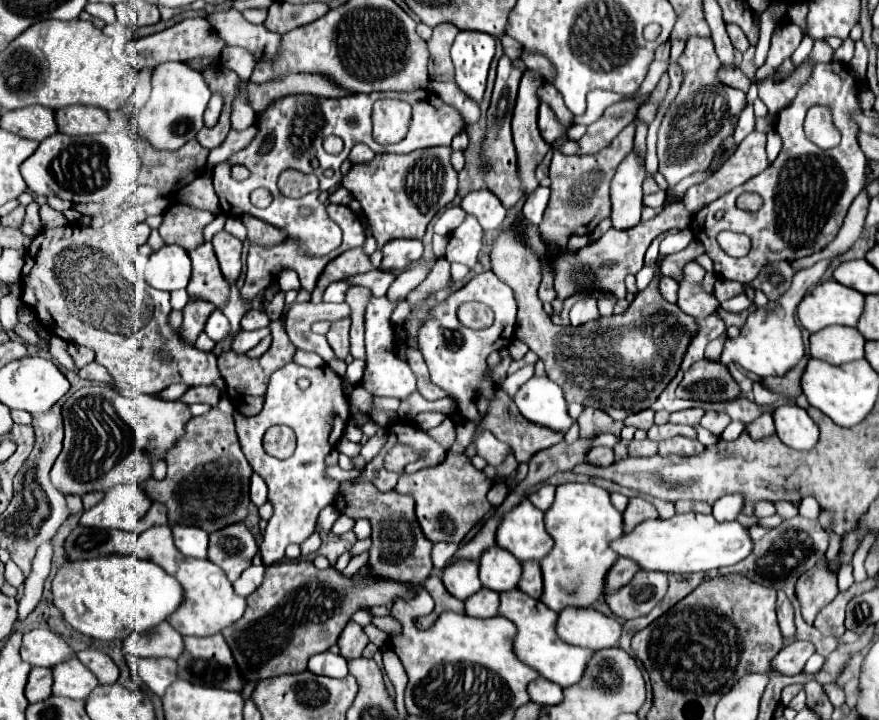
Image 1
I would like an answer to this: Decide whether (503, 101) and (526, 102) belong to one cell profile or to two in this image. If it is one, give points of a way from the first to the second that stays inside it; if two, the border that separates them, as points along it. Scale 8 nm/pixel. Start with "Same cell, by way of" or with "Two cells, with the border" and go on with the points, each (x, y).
Two cells, with the border (524, 68), (524, 74), (520, 81), (518, 96), (516, 99), (515, 109), (512, 117), (512, 137), (517, 151), (519, 174), (522, 182)

